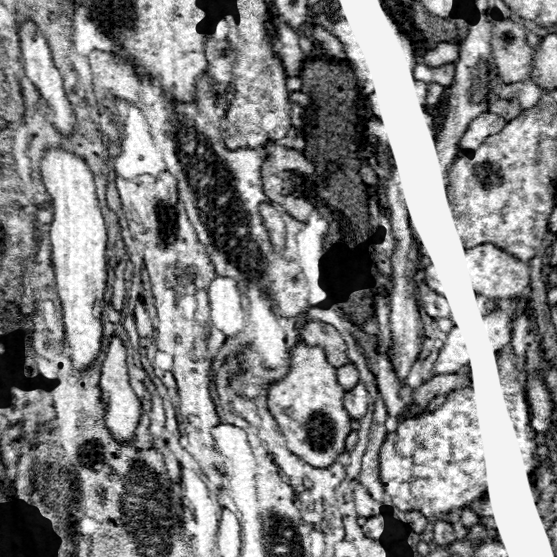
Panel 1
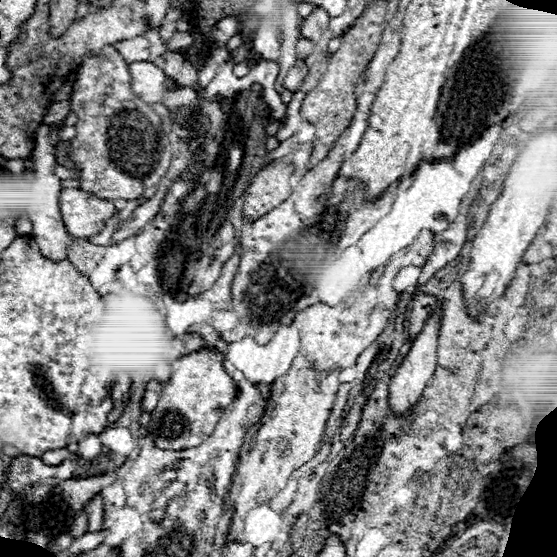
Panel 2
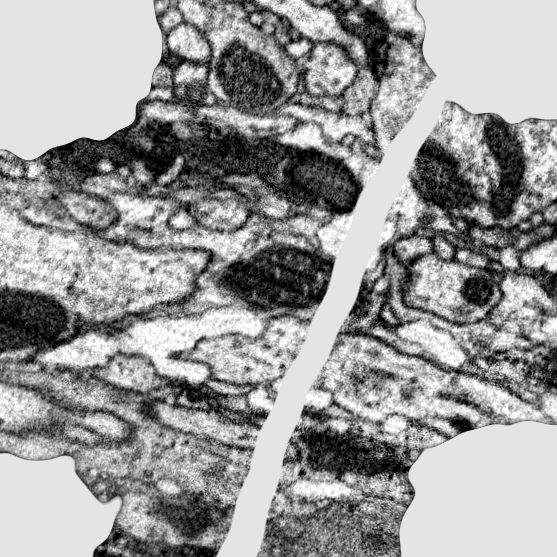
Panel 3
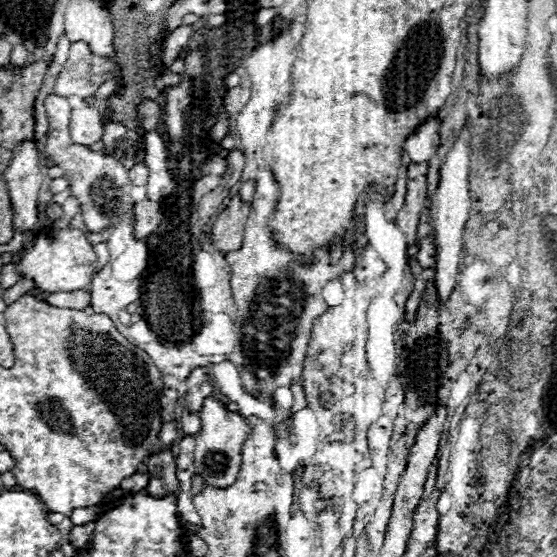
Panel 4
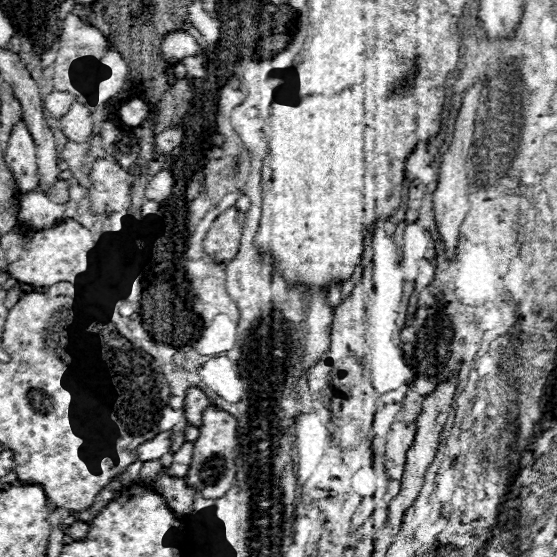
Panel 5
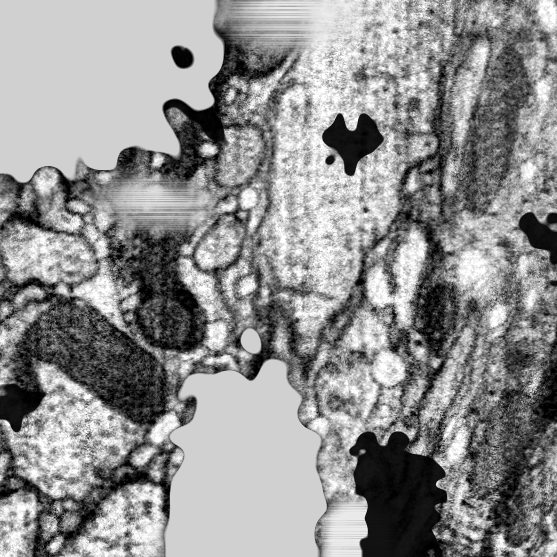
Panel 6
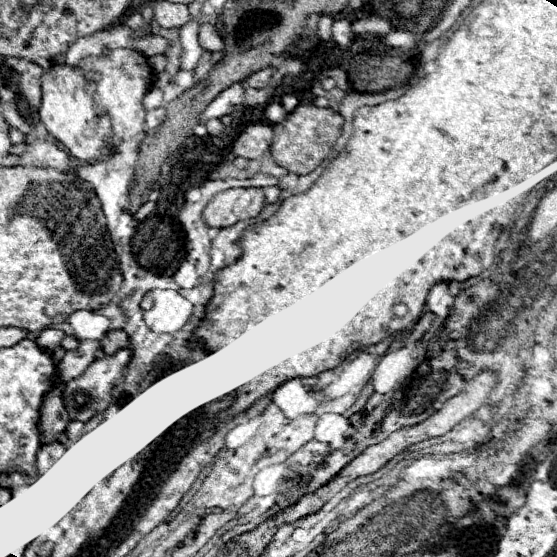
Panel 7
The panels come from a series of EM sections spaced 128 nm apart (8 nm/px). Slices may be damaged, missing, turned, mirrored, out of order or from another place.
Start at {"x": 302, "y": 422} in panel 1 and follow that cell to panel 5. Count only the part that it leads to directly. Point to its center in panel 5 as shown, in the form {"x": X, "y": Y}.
{"x": 213, "y": 470}

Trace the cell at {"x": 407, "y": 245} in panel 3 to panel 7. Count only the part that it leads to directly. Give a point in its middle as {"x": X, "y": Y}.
{"x": 116, "y": 340}

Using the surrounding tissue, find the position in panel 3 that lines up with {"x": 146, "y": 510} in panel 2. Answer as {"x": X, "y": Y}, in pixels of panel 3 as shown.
{"x": 554, "y": 321}

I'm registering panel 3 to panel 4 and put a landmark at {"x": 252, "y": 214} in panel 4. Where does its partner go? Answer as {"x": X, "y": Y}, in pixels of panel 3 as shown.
{"x": 218, "y": 227}

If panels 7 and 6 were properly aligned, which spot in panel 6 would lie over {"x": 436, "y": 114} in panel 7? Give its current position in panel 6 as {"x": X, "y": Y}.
{"x": 329, "y": 58}

